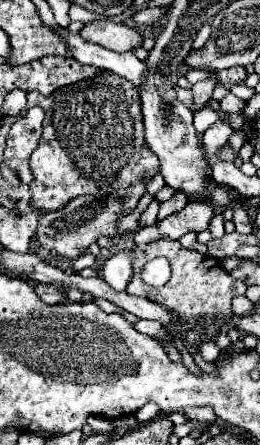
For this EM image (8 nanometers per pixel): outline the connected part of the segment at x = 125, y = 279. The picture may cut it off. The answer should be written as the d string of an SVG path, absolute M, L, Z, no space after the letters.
M117 253L113 255L105 265L103 265L103 279L117 291L125 291L131 279L131 261L133 255L131 253Z

